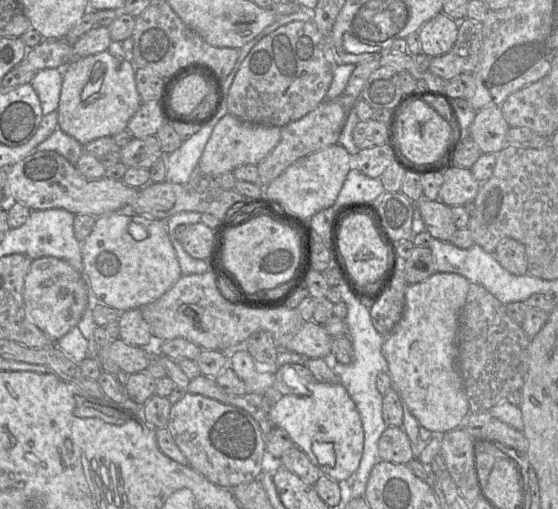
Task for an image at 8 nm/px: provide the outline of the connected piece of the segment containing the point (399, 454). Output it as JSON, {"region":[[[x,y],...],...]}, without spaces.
{"region":[[[387,427],[378,441],[378,455],[382,462],[406,464],[414,457],[410,440],[402,427]]]}

